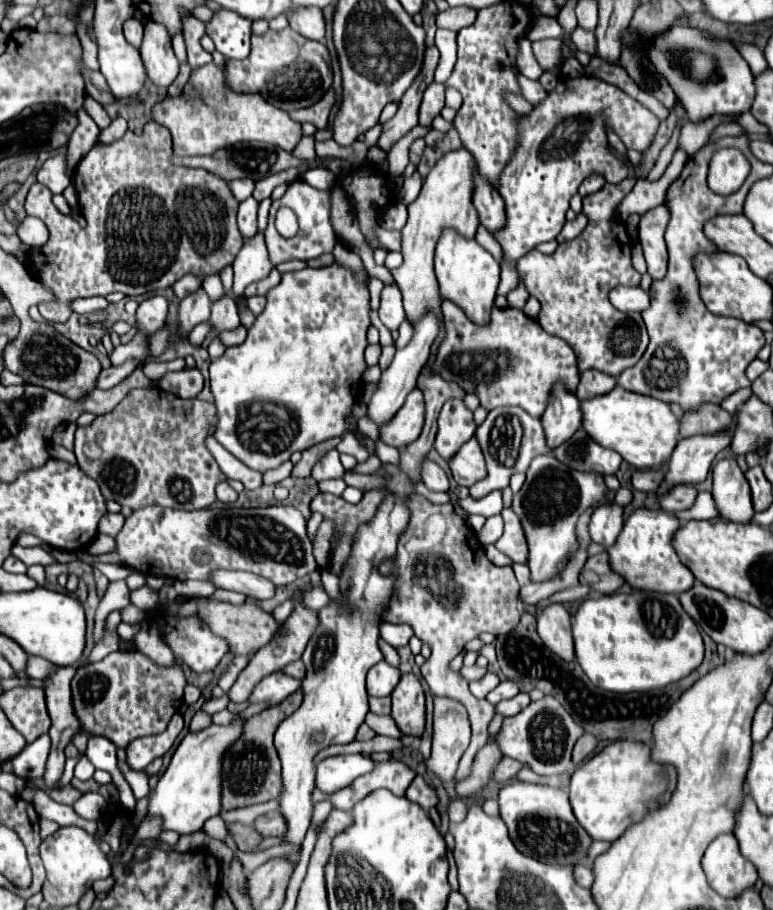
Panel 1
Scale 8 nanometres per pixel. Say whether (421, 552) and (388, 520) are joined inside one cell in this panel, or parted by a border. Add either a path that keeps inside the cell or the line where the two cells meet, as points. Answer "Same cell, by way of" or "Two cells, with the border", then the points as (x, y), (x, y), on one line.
Two cells, with the border (378, 566), (382, 561), (392, 558), (396, 554), (399, 536), (408, 526), (410, 518), (410, 510), (406, 507), (405, 498), (413, 492)

